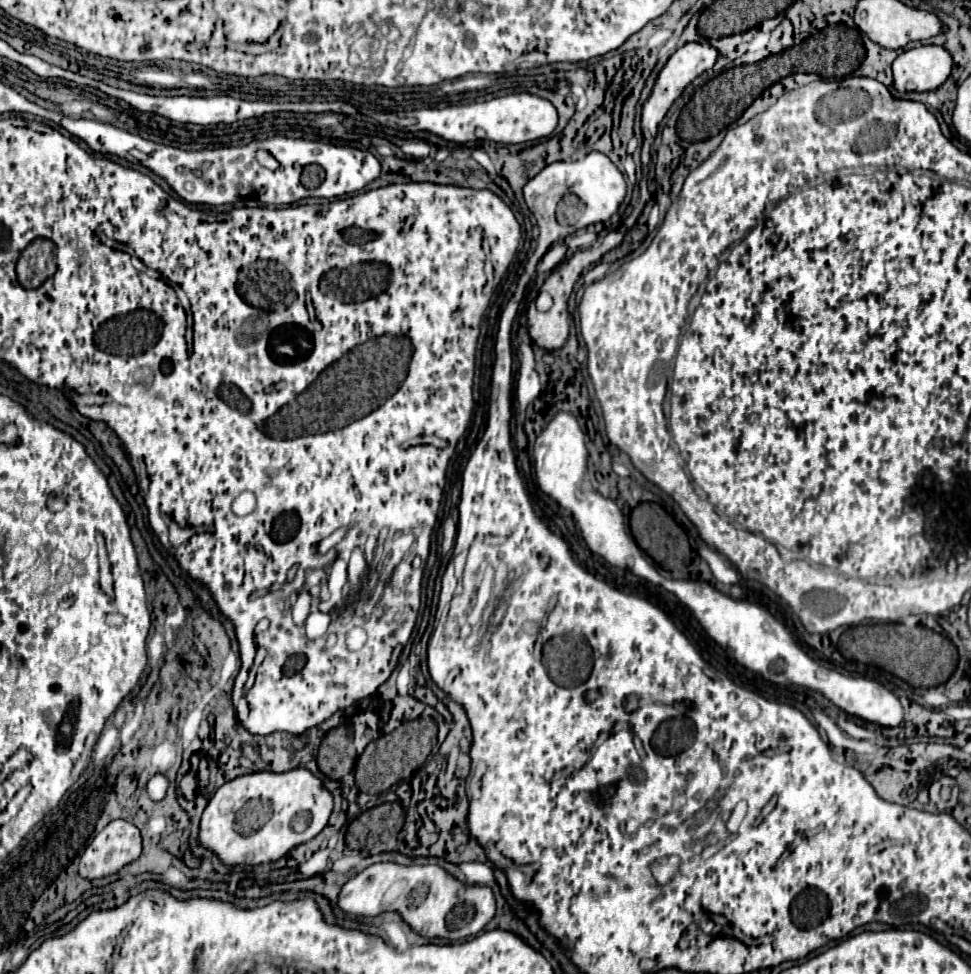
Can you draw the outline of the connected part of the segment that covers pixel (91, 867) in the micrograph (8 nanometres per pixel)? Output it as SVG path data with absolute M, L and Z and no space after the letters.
M112 821L86 847L80 859L80 877L92 881L108 877L134 863L142 853L142 837L136 825Z

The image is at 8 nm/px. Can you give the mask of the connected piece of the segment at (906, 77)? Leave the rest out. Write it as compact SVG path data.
M922 45L900 53L892 63L896 91L934 91L952 71L952 57L944 47Z

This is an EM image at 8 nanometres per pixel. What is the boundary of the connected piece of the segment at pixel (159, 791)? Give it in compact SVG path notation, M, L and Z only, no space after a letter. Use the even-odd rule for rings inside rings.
M154 775L154 777L148 781L148 795L150 795L150 799L154 799L154 801L164 799L166 789L168 789L168 779L166 779L164 775Z

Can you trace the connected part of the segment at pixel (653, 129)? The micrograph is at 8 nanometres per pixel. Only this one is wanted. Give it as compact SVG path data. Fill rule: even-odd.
M686 43L682 45L668 61L666 65L660 69L656 83L652 87L650 97L646 99L646 103L642 105L642 133L644 133L644 143L642 143L642 169L644 173L650 171L650 147L654 143L654 137L658 133L658 125L664 119L664 115L668 113L670 105L680 97L680 93L686 89L686 85L690 85L690 81L694 81L700 73L704 73L706 69L710 69L714 65L718 57L718 51L714 47L710 47L708 43Z

